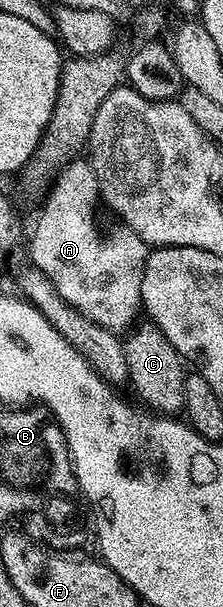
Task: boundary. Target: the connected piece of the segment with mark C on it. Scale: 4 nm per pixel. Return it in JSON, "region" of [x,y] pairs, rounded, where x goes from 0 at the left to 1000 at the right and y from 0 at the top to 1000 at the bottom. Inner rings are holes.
{"region":[[[664,527],[637,532],[637,537],[601,535],[556,558],[578,614],[574,634],[596,636],[601,646],[637,656],[628,661],[673,677],[744,685],[807,684],[830,674],[821,633],[839,614],[834,598],[767,567],[767,560],[749,560],[749,554],[731,554],[731,547],[713,547],[704,537]]]}

